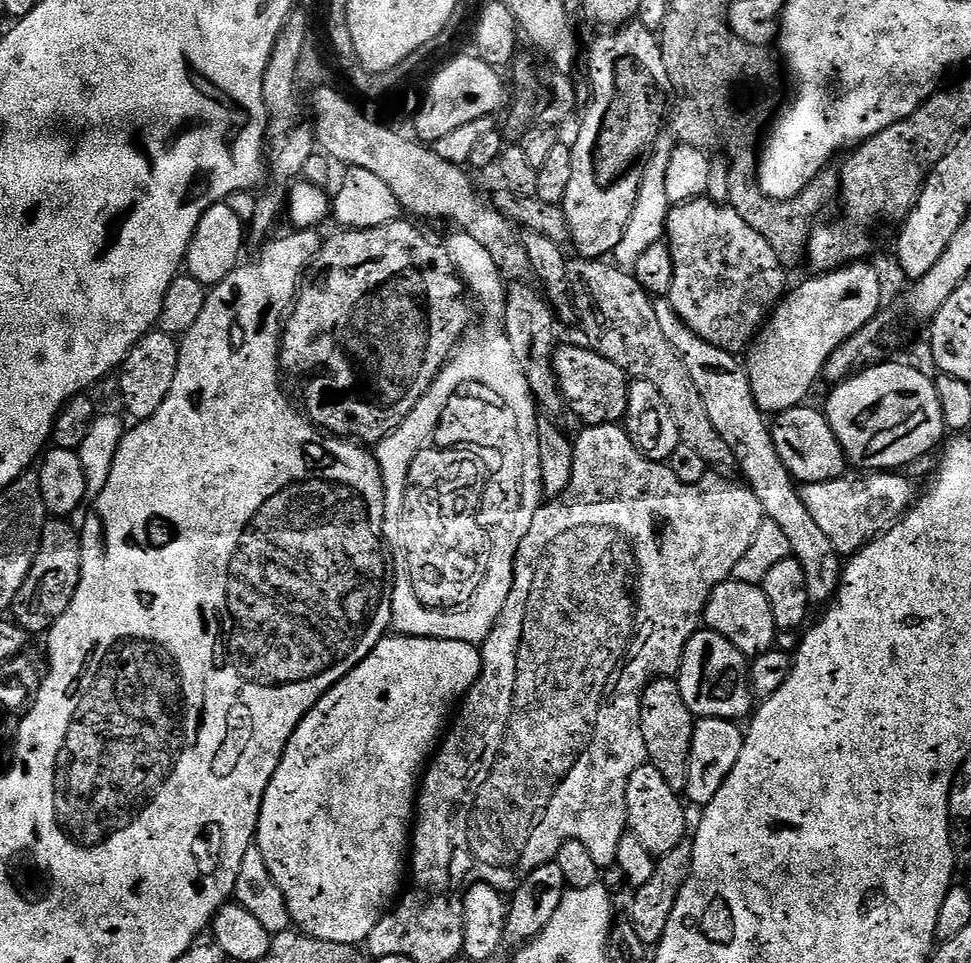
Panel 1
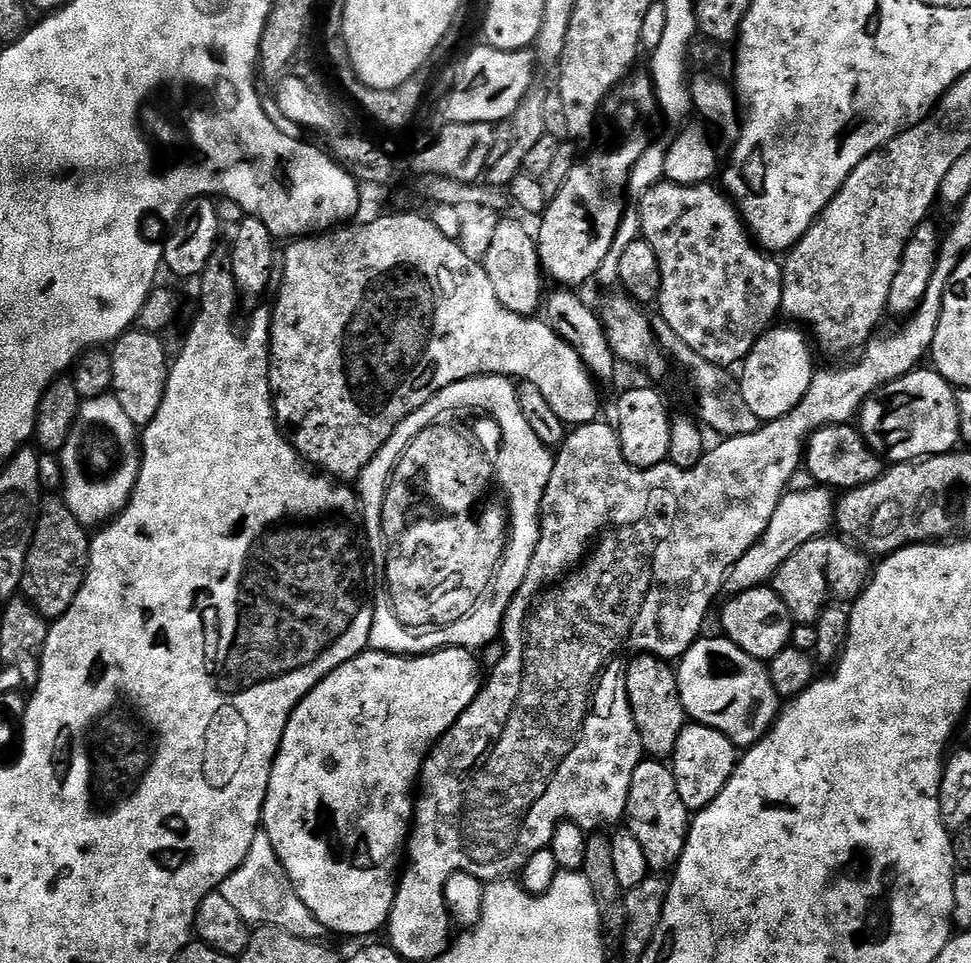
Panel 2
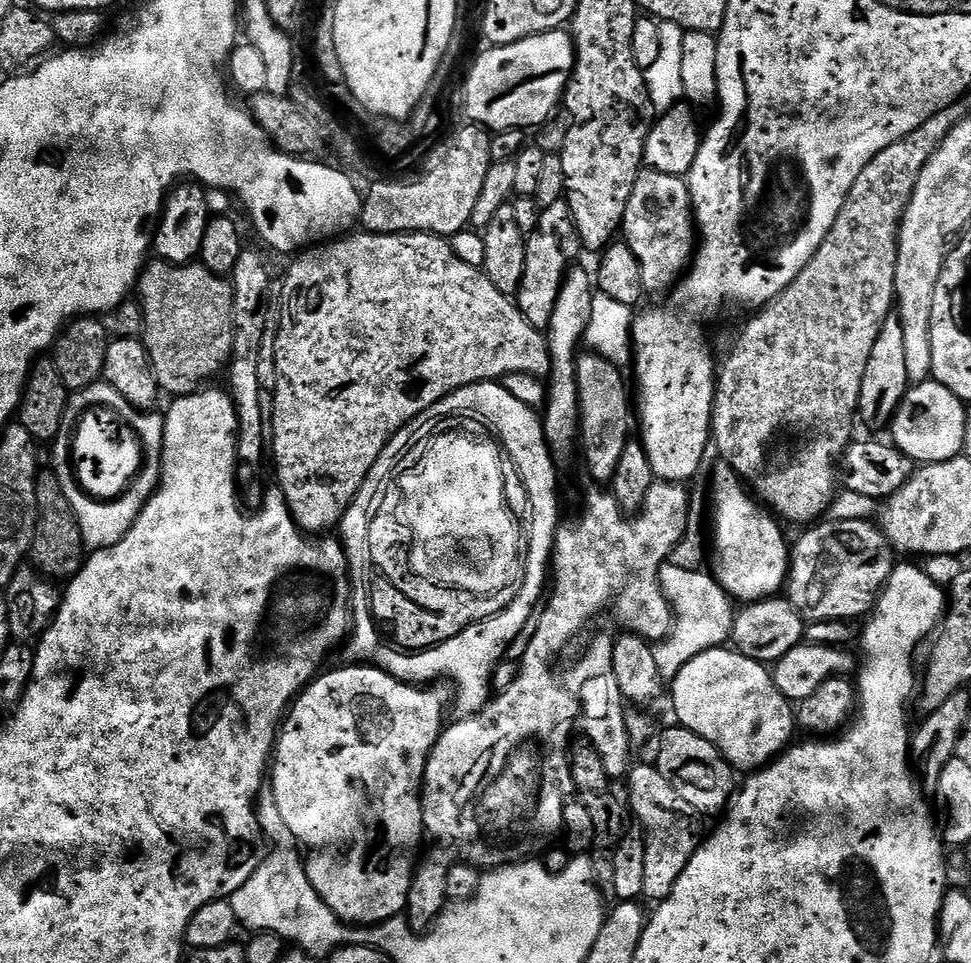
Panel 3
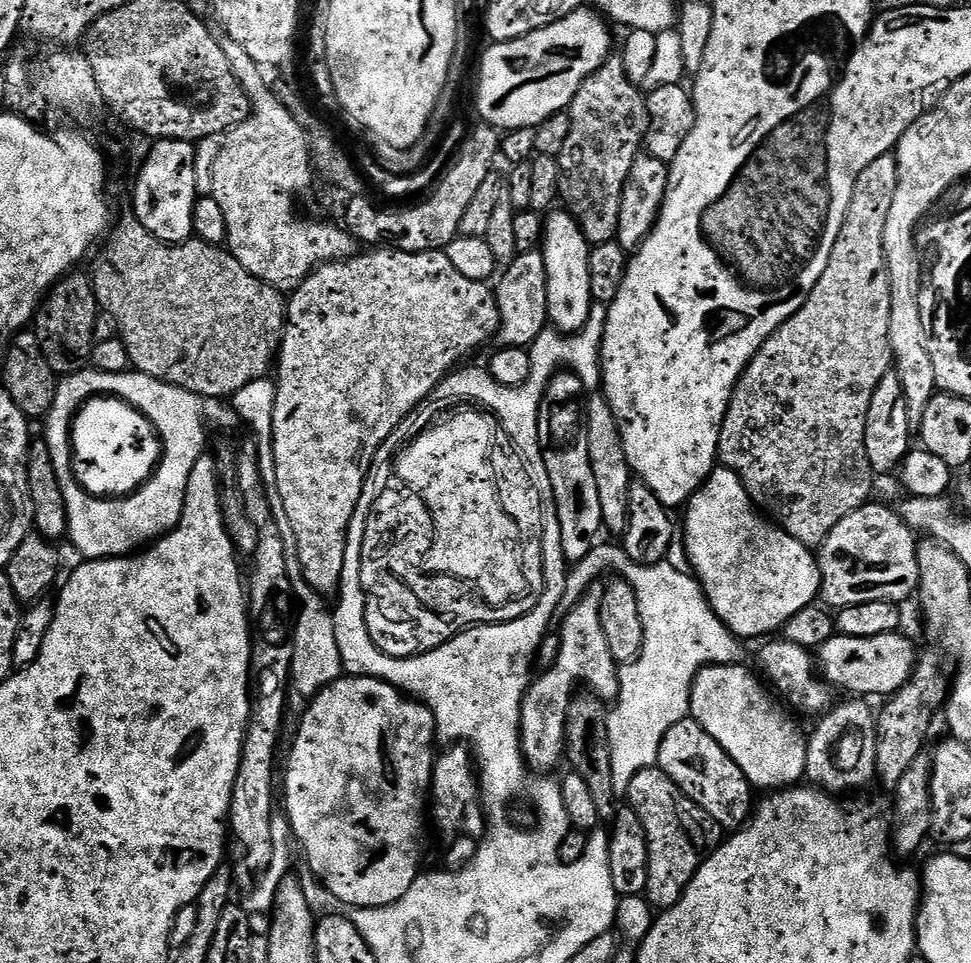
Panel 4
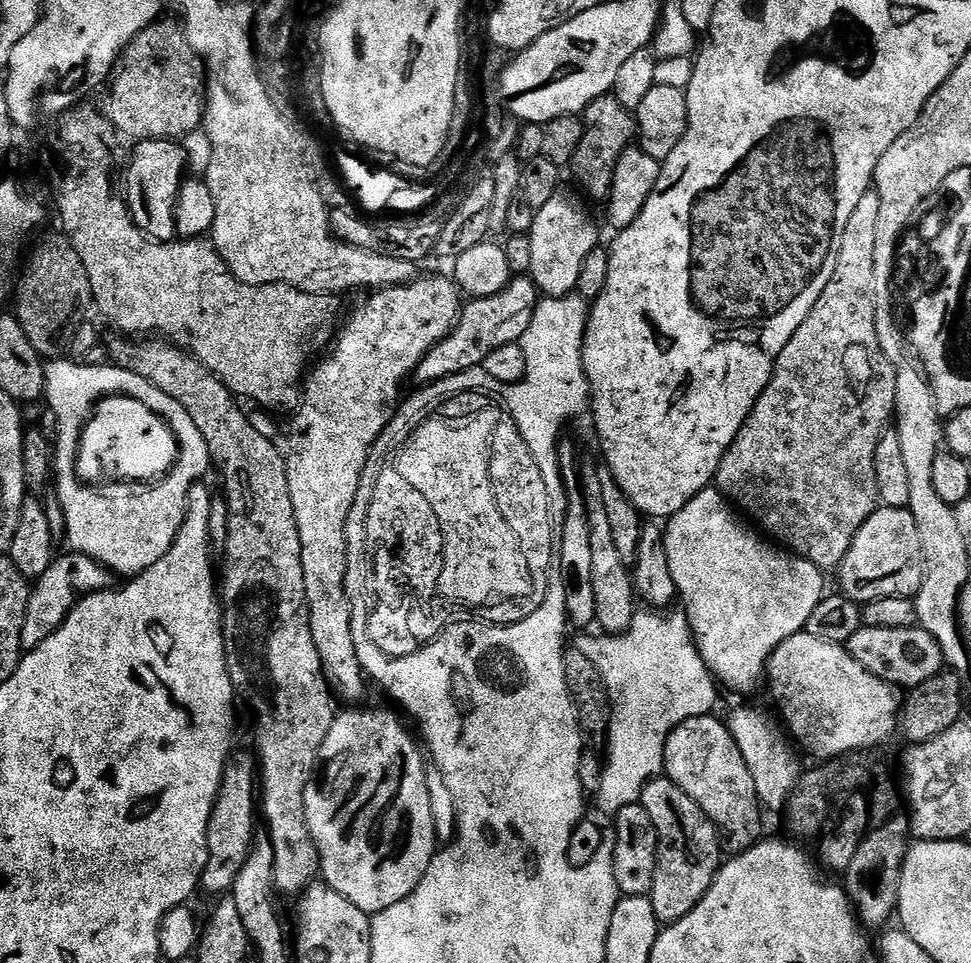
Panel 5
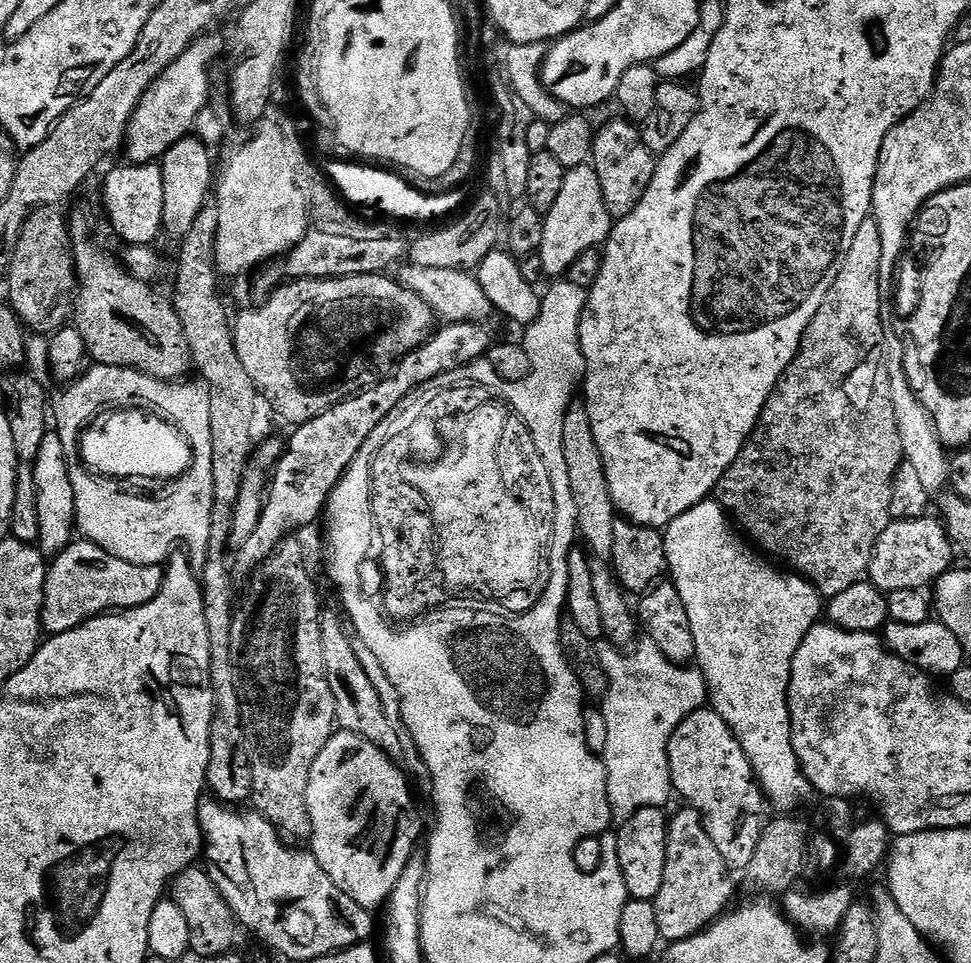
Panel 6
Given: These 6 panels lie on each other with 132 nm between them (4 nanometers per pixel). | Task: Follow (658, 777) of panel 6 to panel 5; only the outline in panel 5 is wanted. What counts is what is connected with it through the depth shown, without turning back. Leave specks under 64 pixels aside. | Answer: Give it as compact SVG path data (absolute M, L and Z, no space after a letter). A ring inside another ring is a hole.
M638 610L628 629L620 635L588 635L592 634L577 635L580 637L574 640L574 647L598 666L598 674L602 674L608 700L612 703L612 721L606 733L608 760L606 756L602 786L594 794L594 800L602 815L614 818L626 806L639 804L645 786L664 772L664 743L672 731L682 722L695 716L707 716L715 709L712 707L716 704L718 684L696 649L692 627L683 611L672 610L665 614L660 610Z

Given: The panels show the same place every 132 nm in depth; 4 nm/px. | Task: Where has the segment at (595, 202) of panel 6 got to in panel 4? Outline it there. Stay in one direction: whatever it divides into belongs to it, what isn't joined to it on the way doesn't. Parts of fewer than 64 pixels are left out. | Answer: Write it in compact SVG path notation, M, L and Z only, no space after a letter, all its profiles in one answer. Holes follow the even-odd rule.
M567 210L556 211L549 211L542 224L548 322L558 332L571 334L583 330L594 305L590 290L591 272L588 261L590 245L588 239L582 234L580 223Z

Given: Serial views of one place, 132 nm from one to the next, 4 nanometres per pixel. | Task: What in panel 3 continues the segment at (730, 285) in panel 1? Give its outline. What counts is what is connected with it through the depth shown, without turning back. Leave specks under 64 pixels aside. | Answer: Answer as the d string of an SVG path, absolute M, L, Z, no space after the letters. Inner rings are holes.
M641 171L626 206L622 240L634 250L634 258L638 258L638 266L642 266L645 293L664 292L672 283L673 287L685 275L698 244L687 179Z

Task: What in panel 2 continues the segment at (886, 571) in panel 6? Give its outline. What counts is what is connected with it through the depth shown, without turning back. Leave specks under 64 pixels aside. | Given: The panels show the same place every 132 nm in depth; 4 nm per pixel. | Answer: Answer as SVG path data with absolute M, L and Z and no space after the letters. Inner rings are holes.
M825 534L806 542L797 552L790 554L790 558L786 558L786 562L775 574L775 590L782 602L786 602L796 624L815 625L829 603L828 596L833 596L836 602L855 601L870 579L869 557L847 539L833 536Z

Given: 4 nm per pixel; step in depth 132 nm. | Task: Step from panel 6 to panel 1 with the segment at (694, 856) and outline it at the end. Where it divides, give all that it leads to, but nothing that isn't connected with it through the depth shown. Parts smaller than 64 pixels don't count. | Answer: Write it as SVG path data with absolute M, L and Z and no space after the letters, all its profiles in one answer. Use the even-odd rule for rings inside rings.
M653 764L638 766L638 770L630 774L630 782L626 786L628 828L631 835L637 836L642 841L642 846L650 850L652 856L659 858L674 850L674 846L685 843L690 824L688 828L688 816L684 813L684 808L686 809L686 804L681 793L670 790L670 782L666 782L666 778L658 774Z

